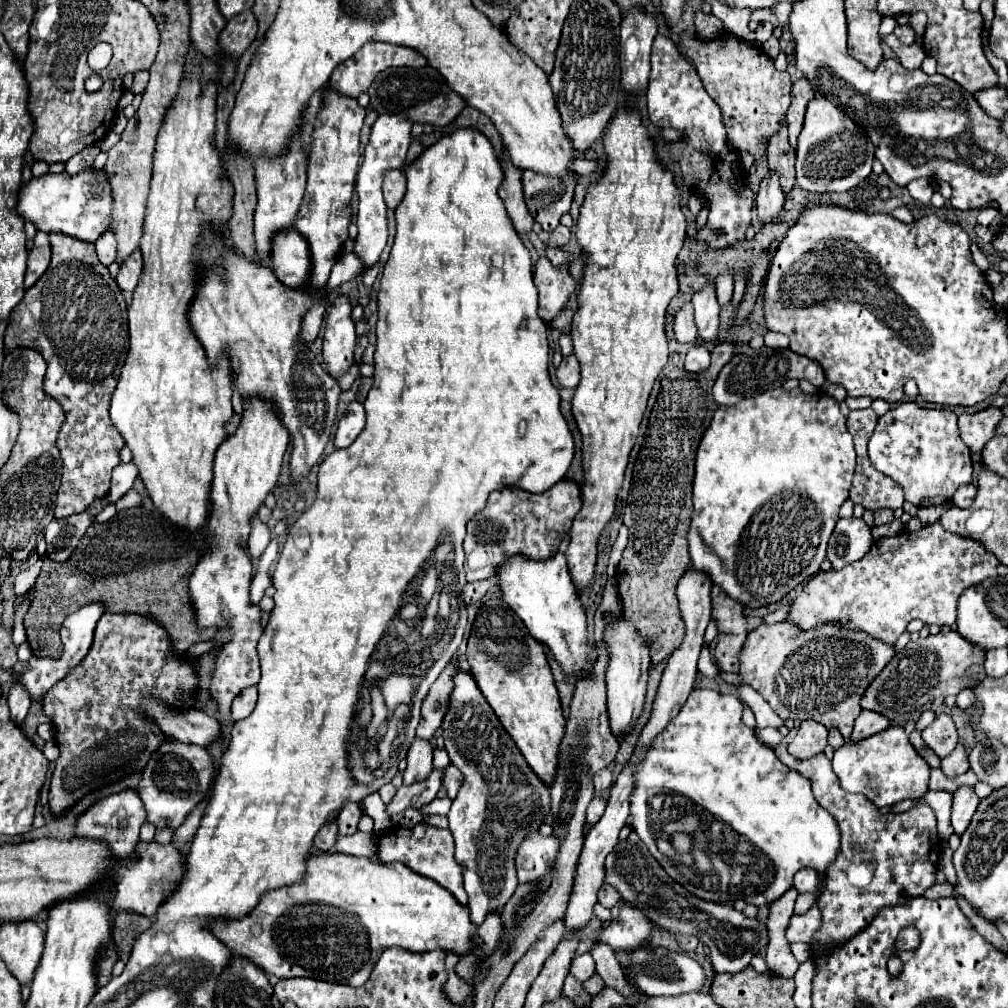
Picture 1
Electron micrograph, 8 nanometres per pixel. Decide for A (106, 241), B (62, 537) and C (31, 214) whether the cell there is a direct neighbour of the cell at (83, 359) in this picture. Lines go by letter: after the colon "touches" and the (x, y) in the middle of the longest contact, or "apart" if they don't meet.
A: touches (97, 257)
B: touches (71, 514)
C: touches (72, 237)

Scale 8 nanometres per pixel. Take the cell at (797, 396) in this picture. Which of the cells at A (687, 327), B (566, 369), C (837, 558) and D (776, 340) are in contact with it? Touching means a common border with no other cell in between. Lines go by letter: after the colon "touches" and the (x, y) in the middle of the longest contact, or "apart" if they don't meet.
A: apart
B: apart
C: touches (829, 537)
D: apart

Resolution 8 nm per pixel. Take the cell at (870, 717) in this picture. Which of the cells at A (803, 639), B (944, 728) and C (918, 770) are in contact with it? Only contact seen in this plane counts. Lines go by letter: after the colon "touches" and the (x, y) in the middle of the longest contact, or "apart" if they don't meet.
A: touches (853, 725)
B: apart
C: touches (870, 734)

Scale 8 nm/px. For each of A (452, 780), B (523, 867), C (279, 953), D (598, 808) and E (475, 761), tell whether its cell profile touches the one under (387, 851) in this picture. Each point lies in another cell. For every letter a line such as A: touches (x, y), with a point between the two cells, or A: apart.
A: apart
B: apart
C: touches (427, 878)
D: apart
E: touches (459, 866)

